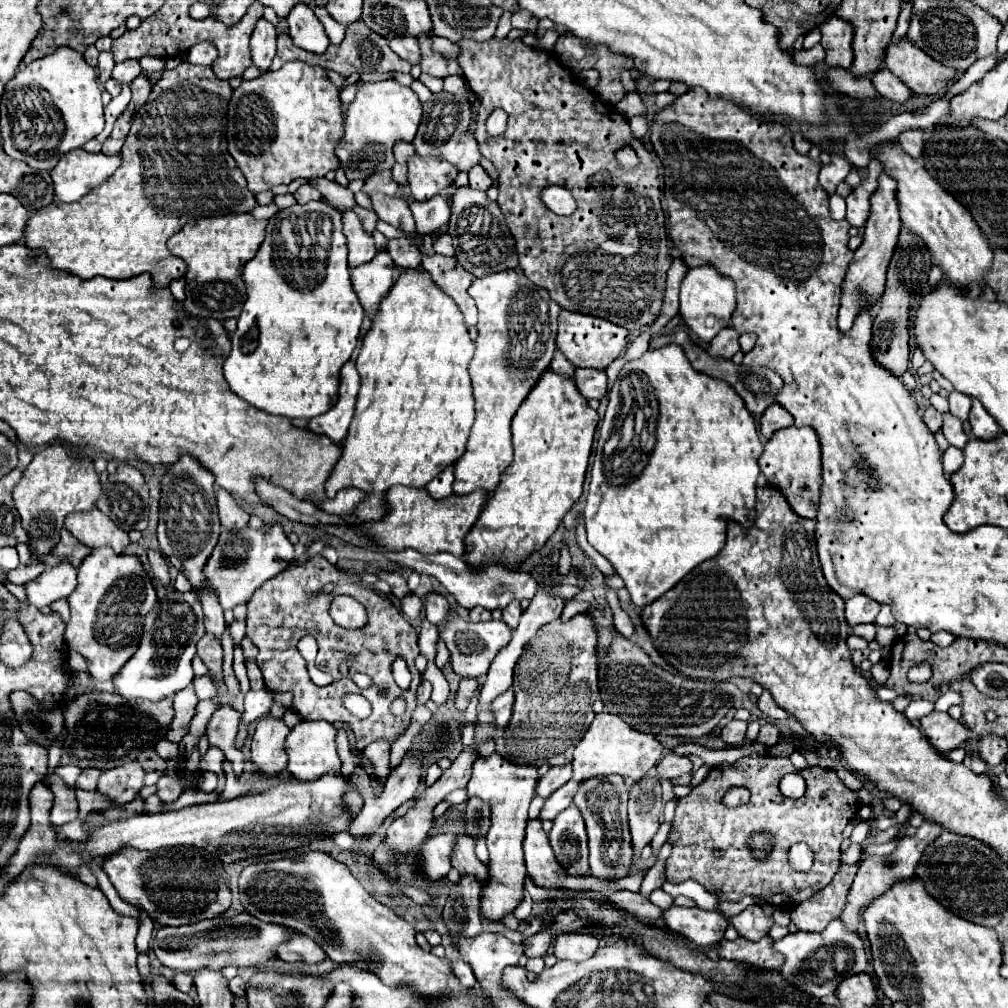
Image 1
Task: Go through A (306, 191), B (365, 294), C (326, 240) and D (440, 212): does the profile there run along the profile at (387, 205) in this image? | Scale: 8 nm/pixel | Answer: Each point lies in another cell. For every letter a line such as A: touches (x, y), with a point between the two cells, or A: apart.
A: apart
B: apart
C: apart
D: touches (413, 216)

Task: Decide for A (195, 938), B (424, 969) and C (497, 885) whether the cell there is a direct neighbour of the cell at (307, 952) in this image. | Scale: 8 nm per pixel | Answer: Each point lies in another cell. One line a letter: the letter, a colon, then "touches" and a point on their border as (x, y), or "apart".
A: touches (285, 943)
B: touches (315, 942)
C: apart

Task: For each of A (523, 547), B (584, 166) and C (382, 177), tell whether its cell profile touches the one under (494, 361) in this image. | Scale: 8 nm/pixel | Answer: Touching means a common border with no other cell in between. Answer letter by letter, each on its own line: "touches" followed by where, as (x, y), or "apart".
A: touches (511, 431)
B: touches (542, 287)
C: apart

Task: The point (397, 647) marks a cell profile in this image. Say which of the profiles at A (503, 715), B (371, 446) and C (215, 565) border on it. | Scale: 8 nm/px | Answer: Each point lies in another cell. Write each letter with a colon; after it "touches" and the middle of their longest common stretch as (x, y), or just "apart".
A: apart
B: apart
C: touches (269, 579)

